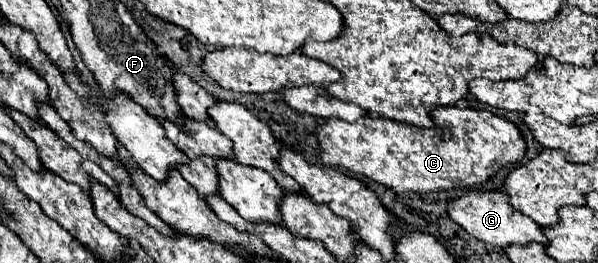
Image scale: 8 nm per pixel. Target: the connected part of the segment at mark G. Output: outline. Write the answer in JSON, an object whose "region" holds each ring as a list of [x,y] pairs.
{"region":[[[476,189],[464,191],[458,199],[448,201],[446,213],[468,235],[472,235],[484,243],[490,243],[490,245],[506,247],[506,245],[526,245],[530,241],[548,243],[548,239],[544,237],[540,227],[530,217],[524,217],[520,211],[516,211],[508,203],[508,195],[500,193],[500,191],[476,191]]]}

